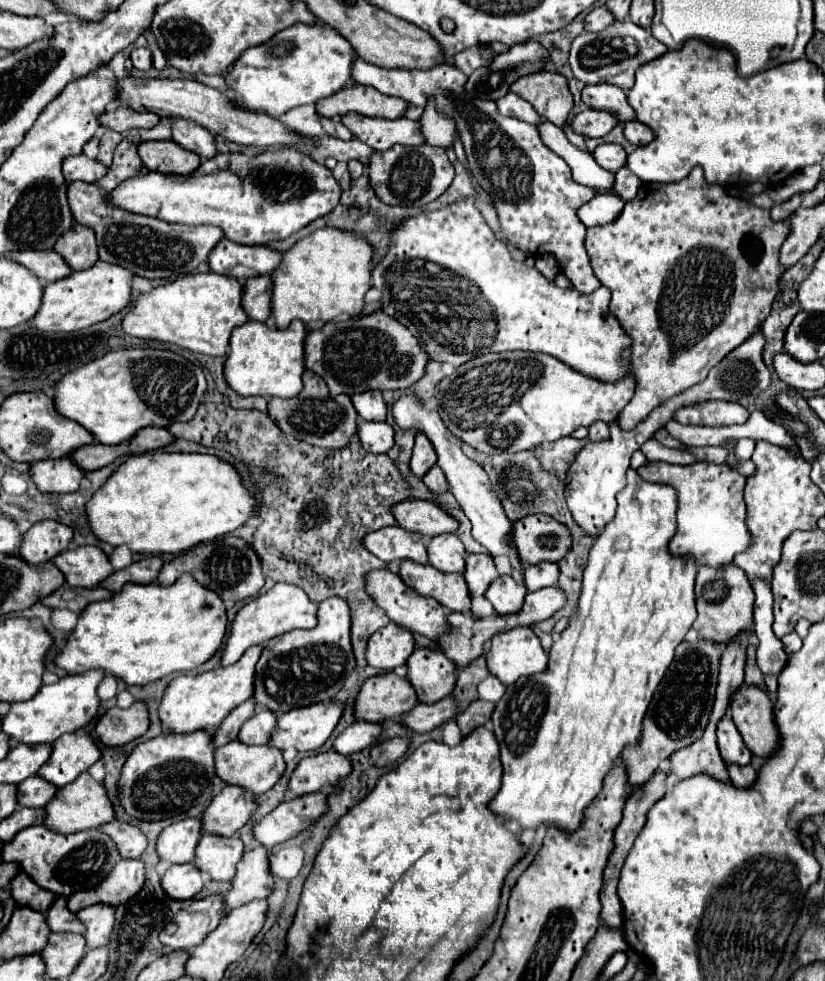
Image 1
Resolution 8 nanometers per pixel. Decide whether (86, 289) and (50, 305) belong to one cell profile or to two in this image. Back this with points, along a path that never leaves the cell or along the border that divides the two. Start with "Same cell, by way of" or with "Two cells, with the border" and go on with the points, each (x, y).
Same cell, by way of (69, 300)

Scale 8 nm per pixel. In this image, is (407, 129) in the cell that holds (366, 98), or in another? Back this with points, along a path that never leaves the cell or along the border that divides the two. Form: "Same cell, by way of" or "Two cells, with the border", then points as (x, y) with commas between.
Two cells, with the border (344, 115), (355, 112), (362, 114), (362, 116), (385, 118), (385, 120), (396, 120), (396, 118), (404, 117)

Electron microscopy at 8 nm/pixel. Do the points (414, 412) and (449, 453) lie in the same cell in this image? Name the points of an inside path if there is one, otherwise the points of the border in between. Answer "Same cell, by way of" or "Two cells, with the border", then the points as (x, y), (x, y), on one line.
Same cell, by way of (442, 449)

